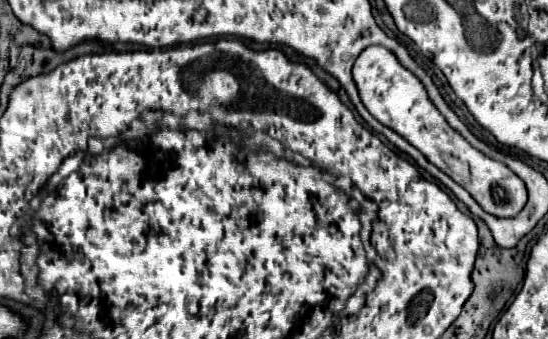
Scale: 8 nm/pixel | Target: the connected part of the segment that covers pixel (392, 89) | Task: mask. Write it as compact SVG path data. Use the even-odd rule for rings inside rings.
M383 46L365 48L355 60L353 80L357 84L361 102L371 112L371 116L417 146L429 162L451 176L457 184L461 184L477 200L477 204L485 208L485 212L501 218L513 218L527 204L527 188L523 180L517 178L517 174L511 172L505 164L487 158L461 134L457 134L437 112L423 84L399 64L393 52Z

